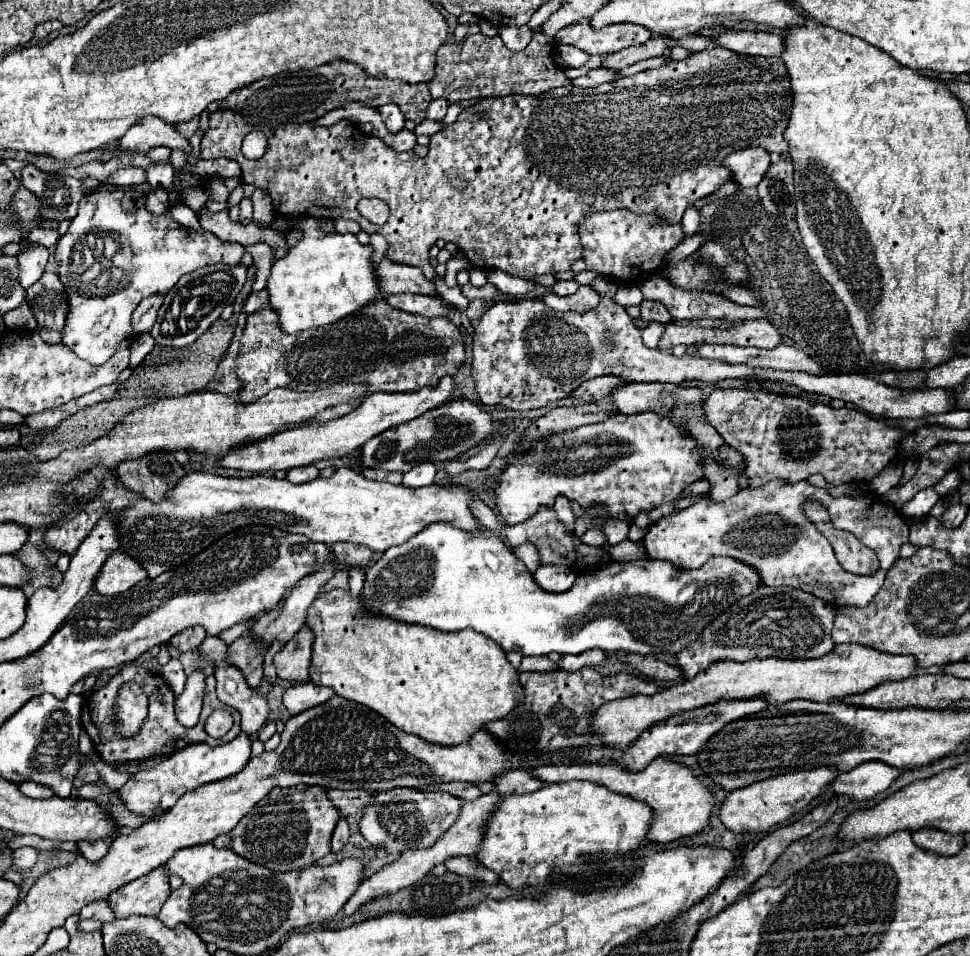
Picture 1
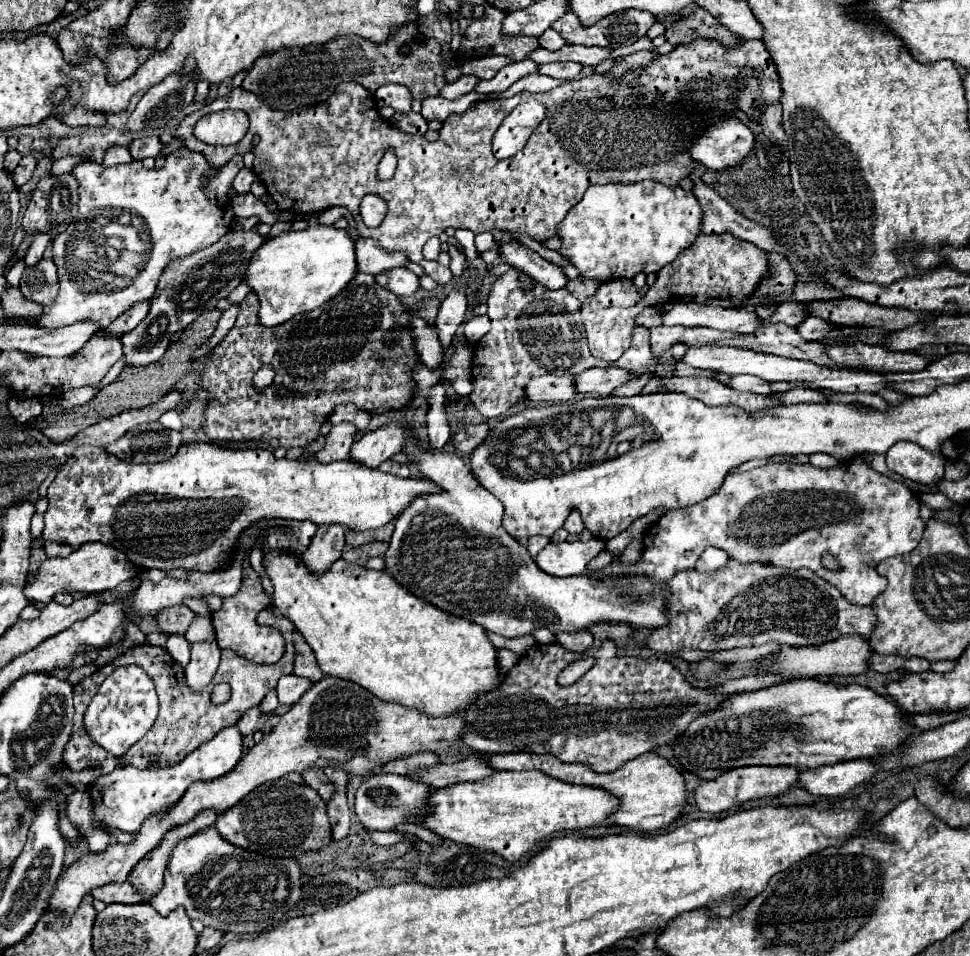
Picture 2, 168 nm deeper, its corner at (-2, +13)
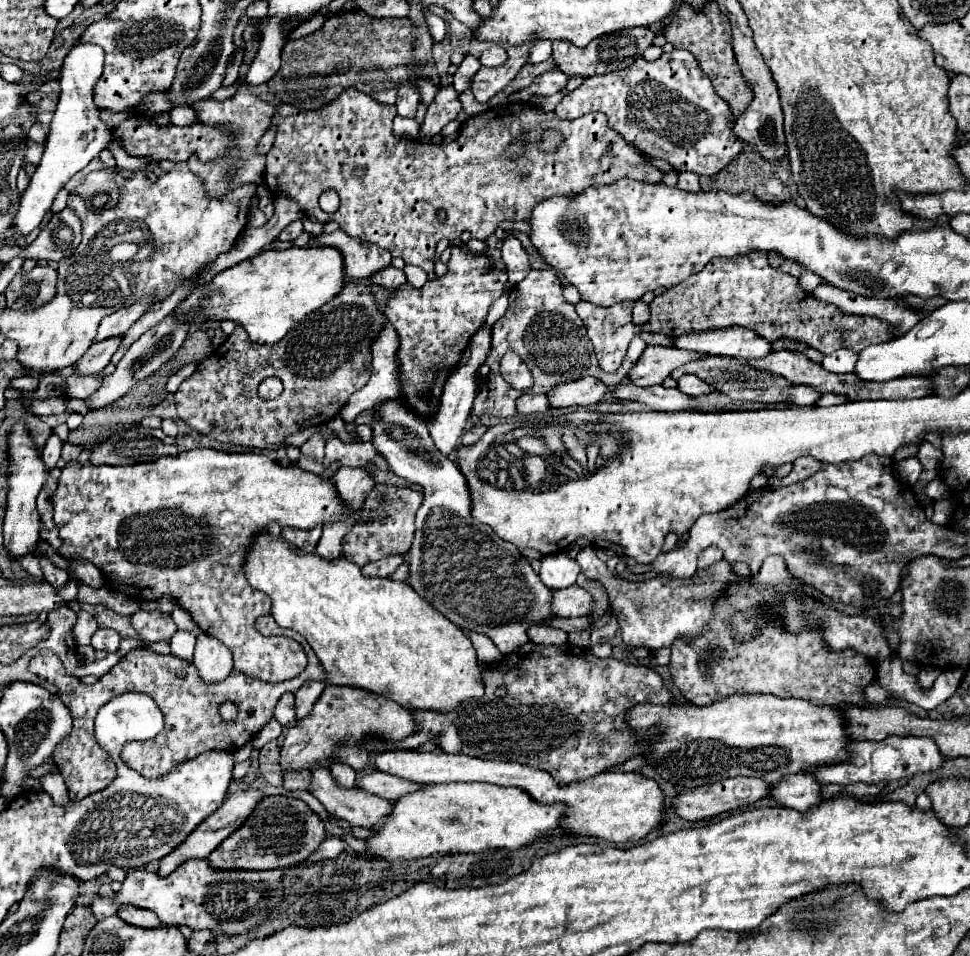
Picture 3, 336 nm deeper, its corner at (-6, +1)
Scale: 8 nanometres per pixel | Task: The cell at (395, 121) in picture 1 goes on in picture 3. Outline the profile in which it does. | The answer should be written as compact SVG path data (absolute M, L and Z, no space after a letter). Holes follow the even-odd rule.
M400 85L398 87L398 99L396 99L396 109L400 117L414 117L420 105L420 93L416 91L414 85Z

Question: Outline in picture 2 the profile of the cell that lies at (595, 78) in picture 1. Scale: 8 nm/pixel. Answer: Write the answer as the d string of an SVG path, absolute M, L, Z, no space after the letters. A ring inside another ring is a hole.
M566 61L566 63L546 63L546 65L540 65L538 69L540 69L542 75L548 75L548 77L576 79L580 75L580 71L582 71L582 65Z

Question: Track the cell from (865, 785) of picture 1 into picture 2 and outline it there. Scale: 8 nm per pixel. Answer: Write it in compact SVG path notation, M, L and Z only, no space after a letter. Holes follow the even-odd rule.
M870 759L820 765L816 769L804 769L798 775L798 785L812 795L838 797L868 781L876 773L876 769L876 763Z

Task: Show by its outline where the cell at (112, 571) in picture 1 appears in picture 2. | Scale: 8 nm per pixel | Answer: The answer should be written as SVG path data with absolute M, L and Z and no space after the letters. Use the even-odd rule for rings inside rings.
M84 543L68 557L46 559L38 567L38 571L28 577L28 581L24 585L24 595L30 601L46 605L54 599L56 593L62 593L62 591L78 591L78 593L110 591L110 589L126 583L128 579L132 579L136 573L138 573L136 565L130 565L130 561L124 557L124 553L116 553L116 549L112 549L110 545L102 545L102 543Z

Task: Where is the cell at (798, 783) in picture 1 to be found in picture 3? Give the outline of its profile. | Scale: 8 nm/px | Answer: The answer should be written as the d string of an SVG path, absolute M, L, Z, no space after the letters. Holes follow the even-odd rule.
M734 777L734 779L718 781L714 785L706 785L706 787L696 787L696 789L684 791L684 793L680 793L674 799L674 807L676 807L680 817L684 817L688 821L700 821L700 819L716 817L720 813L738 809L738 807L754 805L756 801L760 801L764 797L770 797L770 791L772 791L772 785L762 781L762 779L756 779L756 777Z

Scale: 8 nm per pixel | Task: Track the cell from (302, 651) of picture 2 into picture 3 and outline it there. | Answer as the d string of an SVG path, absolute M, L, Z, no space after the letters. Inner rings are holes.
M306 681L294 695L296 695L296 717L302 719L314 707L316 699L322 695L326 683L324 681Z

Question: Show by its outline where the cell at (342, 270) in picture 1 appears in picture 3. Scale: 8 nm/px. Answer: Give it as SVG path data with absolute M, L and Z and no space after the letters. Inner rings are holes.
M292 247L292 249L284 249L284 251L268 249L268 251L258 253L252 259L246 259L246 261L218 273L212 279L210 289L204 289L204 291L196 289L186 301L180 303L176 313L186 315L186 313L198 311L200 317L196 317L192 321L196 327L200 327L208 319L216 319L216 321L232 319L232 321L244 325L246 333L250 335L250 341L262 343L262 345L274 345L290 329L294 329L308 313L314 313L324 303L332 301L332 297L336 297L340 293L344 283L346 283L344 281L344 257L336 247L318 247L318 249Z

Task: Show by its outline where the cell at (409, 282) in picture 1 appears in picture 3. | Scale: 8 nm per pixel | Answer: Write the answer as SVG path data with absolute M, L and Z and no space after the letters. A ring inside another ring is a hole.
M334 231L330 235L322 233L318 239L324 247L336 247L344 253L344 271L348 277L368 279L372 273L392 265L392 255L386 249L380 249L368 241L356 241L344 231Z

